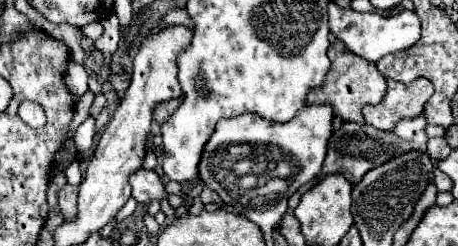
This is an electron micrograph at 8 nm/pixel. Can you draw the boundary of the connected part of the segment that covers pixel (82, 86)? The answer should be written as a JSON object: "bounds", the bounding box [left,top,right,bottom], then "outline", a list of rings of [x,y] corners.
{"bounds":[64,61,88,101],"outline":[[[68,61],[64,83],[68,85],[68,91],[72,91],[70,95],[74,97],[74,101],[78,101],[86,93],[86,89],[88,89],[86,81],[88,81],[88,73],[84,71],[84,67],[76,61]]]}

